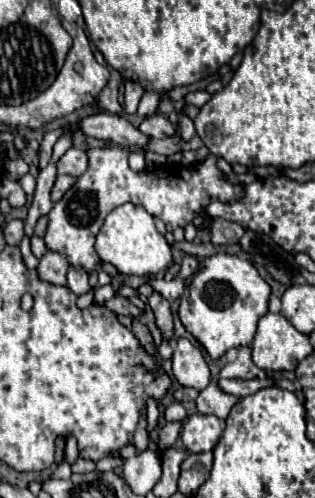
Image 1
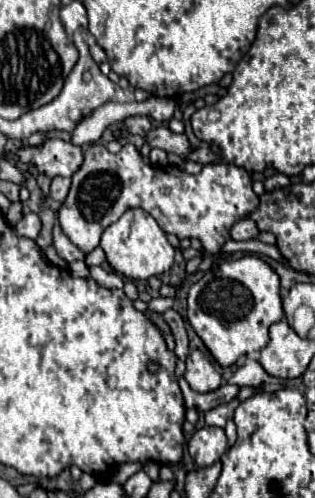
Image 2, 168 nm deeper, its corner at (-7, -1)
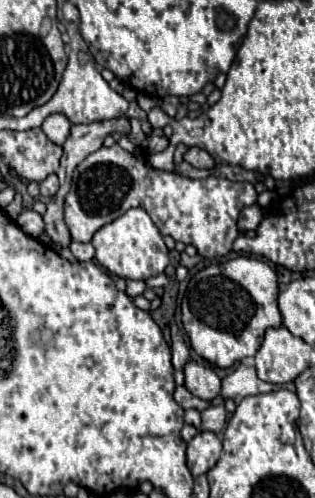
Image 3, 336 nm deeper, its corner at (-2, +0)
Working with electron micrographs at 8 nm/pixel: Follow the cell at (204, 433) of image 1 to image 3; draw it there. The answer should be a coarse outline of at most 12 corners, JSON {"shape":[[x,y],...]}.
{"shape":[[198,431],[186,451],[190,473],[204,475],[222,453],[220,435]]}

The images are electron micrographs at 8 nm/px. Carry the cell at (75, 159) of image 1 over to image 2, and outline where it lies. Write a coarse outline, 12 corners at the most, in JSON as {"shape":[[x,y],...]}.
{"shape":[[51,138],[21,146],[23,164],[41,174],[73,176],[83,162],[75,144]]}

